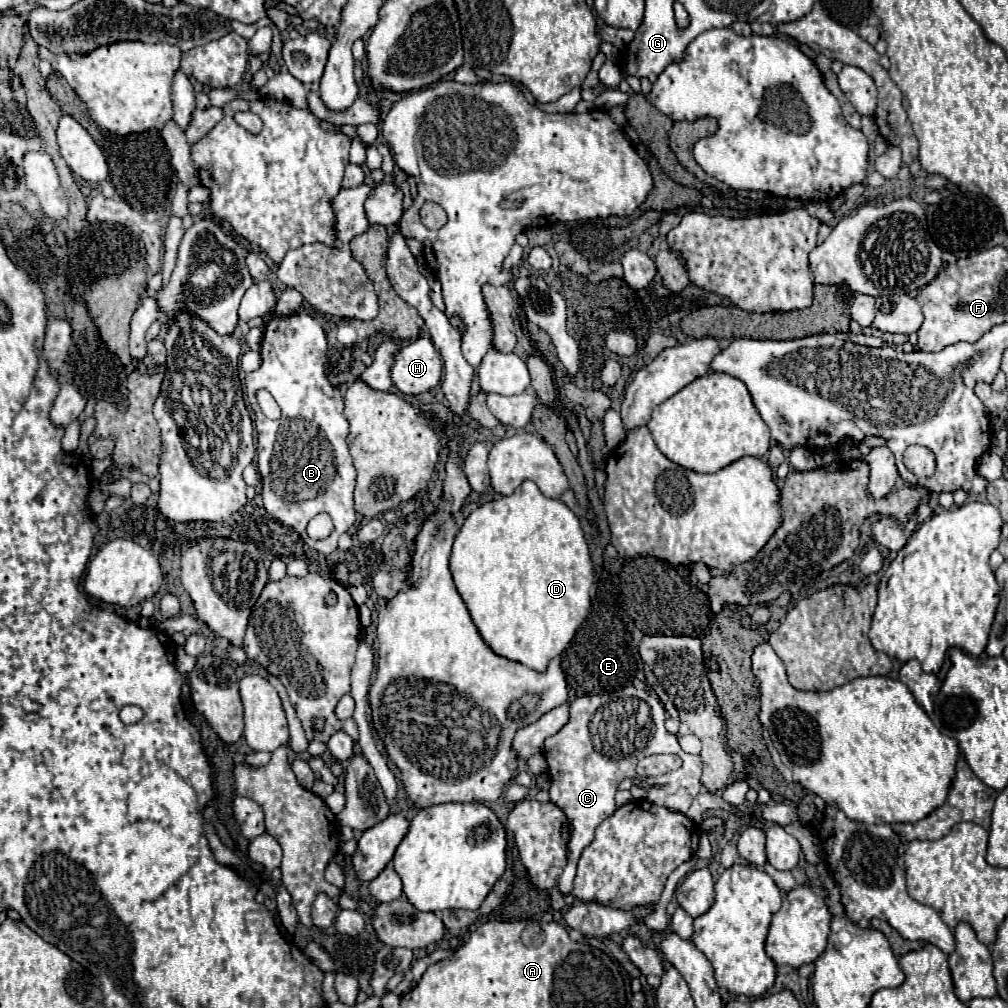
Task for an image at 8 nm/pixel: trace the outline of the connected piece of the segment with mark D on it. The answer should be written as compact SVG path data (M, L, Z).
M533 481L521 483L521 487L517 487L517 491L509 497L501 497L501 499L495 499L491 503L483 503L477 511L473 511L465 519L463 527L459 529L459 533L455 537L449 567L451 567L451 573L453 573L455 587L461 595L461 599L465 601L467 609L469 609L469 615L471 615L475 627L479 629L479 635L491 647L491 651L505 657L505 659L509 659L509 661L521 663L521 665L525 665L525 667L529 667L537 673L545 673L549 661L559 657L565 651L565 647L571 643L575 631L579 629L579 625L583 623L583 619L587 617L587 611L591 607L590 591L593 589L595 577L593 571L591 571L591 557L589 557L589 549L587 549L585 537L583 537L583 531L579 527L579 519L575 517L575 513L563 501L549 499L549 497L541 495L541 491L537 489L537 485Z

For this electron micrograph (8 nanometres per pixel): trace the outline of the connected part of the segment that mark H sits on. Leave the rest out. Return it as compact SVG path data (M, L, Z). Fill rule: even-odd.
M419 337L415 343L405 345L395 355L395 363L391 369L391 377L393 377L395 387L405 395L419 395L419 393L431 391L433 387L439 385L441 375L443 375L443 359L441 359L441 353L435 349L435 345L429 337Z

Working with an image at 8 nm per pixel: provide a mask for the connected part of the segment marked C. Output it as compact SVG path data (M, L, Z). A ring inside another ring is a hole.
M633 685L613 691L613 695L583 695L571 703L569 723L545 739L545 759L551 775L551 801L567 815L571 825L571 839L567 849L567 867L563 869L557 889L563 895L571 893L577 861L581 851L591 845L597 825L613 815L613 797L625 777L635 779L635 765L639 759L653 753L675 753L683 759L677 771L675 785L663 785L663 807L687 813L691 801L701 791L701 757L685 753L677 737L665 729L665 707L659 697L641 691ZM603 757L603 759L601 759Z

